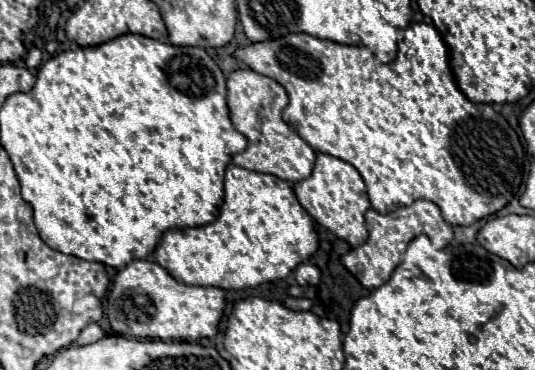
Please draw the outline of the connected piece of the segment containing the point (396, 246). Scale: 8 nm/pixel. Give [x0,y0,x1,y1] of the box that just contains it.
[342,201,454,289]

